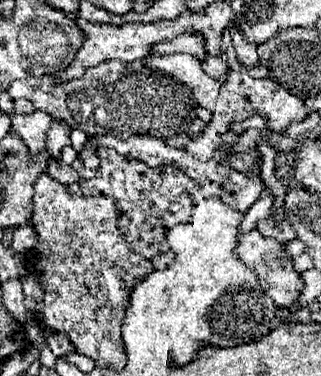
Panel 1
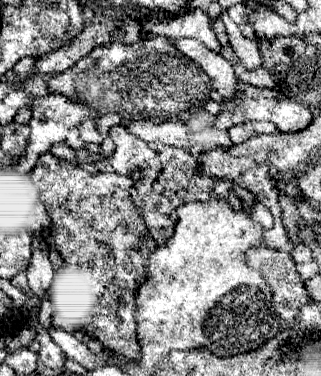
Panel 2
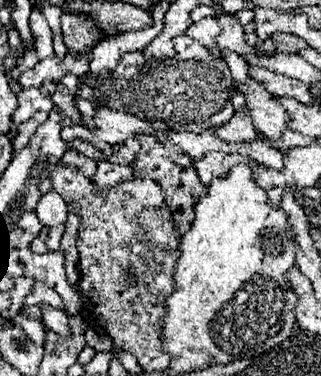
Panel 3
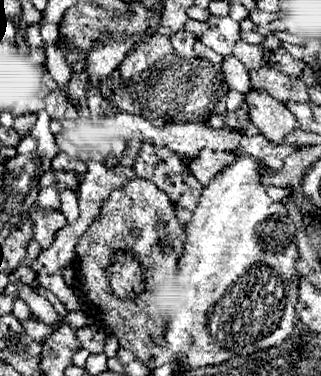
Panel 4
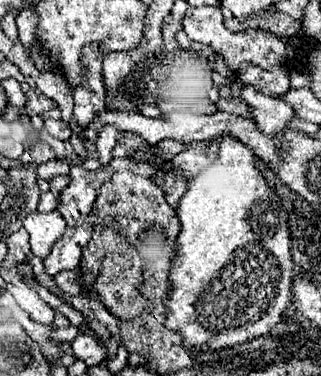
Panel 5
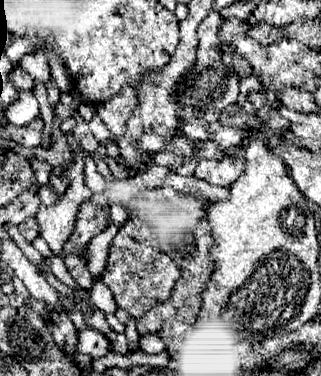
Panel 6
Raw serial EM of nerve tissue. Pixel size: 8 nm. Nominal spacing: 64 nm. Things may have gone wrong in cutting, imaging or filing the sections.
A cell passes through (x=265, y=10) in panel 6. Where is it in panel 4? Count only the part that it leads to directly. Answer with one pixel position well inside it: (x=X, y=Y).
(x=259, y=18)

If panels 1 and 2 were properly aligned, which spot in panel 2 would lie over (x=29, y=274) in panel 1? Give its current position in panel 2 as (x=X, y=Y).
(x=35, y=253)

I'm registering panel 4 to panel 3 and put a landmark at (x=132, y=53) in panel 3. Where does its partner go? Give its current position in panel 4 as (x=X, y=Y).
(x=126, y=52)

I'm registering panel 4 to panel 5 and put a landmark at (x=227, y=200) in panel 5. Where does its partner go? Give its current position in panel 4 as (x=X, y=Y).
(x=241, y=212)

